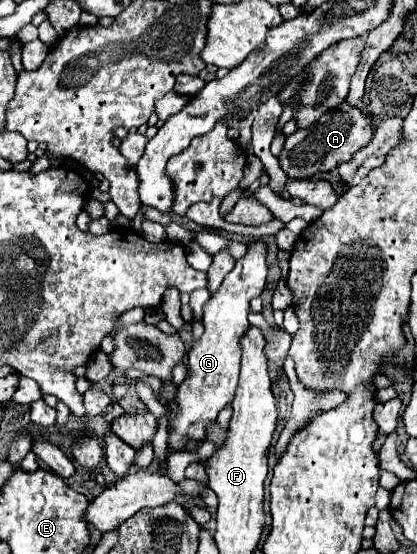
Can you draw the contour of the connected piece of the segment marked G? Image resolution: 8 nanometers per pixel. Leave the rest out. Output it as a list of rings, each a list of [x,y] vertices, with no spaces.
[[[254,242],[248,246],[248,254],[236,260],[236,266],[224,278],[222,286],[218,288],[218,294],[212,294],[212,298],[206,302],[202,312],[204,334],[200,340],[194,340],[192,348],[188,350],[188,376],[176,388],[174,402],[178,406],[178,414],[172,418],[170,424],[170,452],[186,450],[190,440],[200,444],[206,438],[206,426],[210,426],[210,422],[216,420],[220,410],[224,410],[234,400],[240,372],[240,338],[250,326],[250,300],[262,294],[266,274],[266,244]]]

